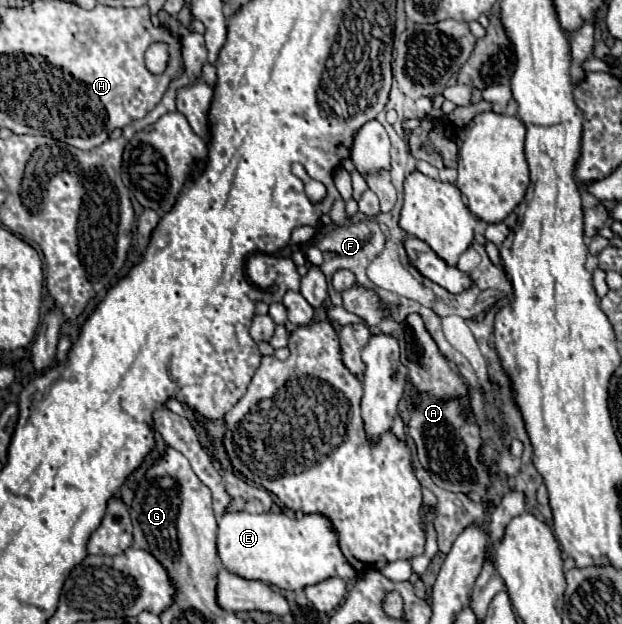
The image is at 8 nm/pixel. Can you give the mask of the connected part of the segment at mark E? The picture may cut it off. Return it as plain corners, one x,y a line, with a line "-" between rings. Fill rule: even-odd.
225,512
219,518
217,552
221,544
221,562
225,570
245,580
261,580
281,590
303,590
305,586
339,576
351,582
355,572
337,546
337,534
321,514
309,514
301,520
285,514
249,514

